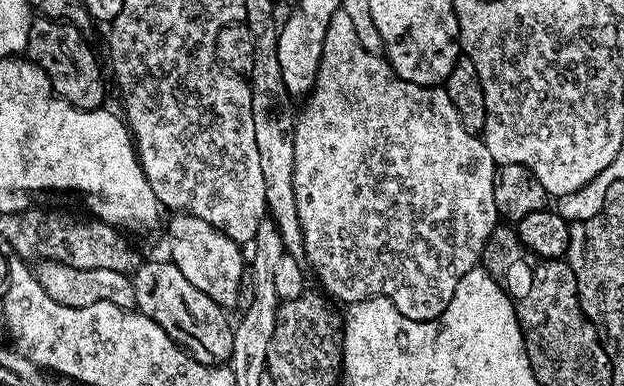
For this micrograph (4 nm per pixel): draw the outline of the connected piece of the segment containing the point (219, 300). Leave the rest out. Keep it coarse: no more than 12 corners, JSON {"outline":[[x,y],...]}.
{"outline":[[195,215],[169,221],[168,260],[222,309],[242,246]]}

